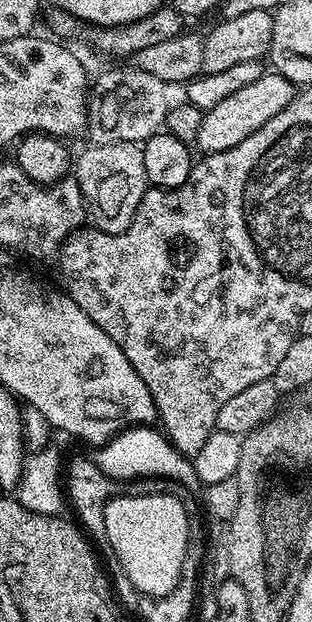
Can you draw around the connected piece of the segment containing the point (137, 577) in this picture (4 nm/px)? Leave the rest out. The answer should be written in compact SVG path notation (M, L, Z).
M114 494L105 506L103 525L104 542L113 550L126 581L142 591L142 596L158 599L179 585L187 552L189 515L175 496L152 494Z

